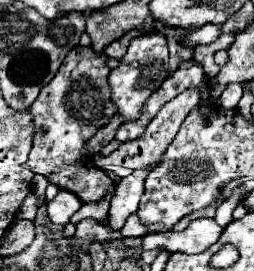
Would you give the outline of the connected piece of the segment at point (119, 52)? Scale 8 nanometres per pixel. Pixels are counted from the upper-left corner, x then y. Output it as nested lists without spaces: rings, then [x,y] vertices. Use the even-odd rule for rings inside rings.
[[[144,29],[128,31],[120,41],[114,41],[112,45],[108,45],[106,51],[104,51],[104,55],[106,55],[106,57],[112,57],[112,59],[122,59],[124,53],[126,53],[126,49],[128,49],[128,45],[130,45],[130,41],[132,41],[136,35],[142,35],[142,33],[144,33]]]

